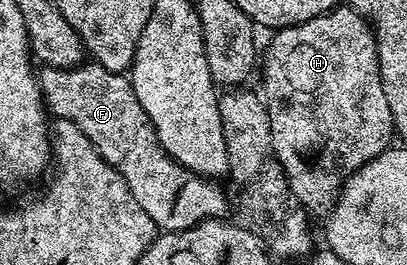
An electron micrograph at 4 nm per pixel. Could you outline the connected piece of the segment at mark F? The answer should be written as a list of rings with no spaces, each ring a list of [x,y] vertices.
[[[81,63],[73,67],[73,69],[59,69],[58,67],[44,67],[39,70],[38,80],[40,83],[40,93],[44,97],[44,104],[47,112],[53,118],[61,117],[70,123],[74,123],[74,127],[78,127],[78,131],[82,131],[82,135],[86,135],[86,139],[90,139],[90,143],[94,143],[94,147],[98,151],[98,155],[102,155],[102,159],[106,159],[106,163],[110,163],[110,167],[114,167],[118,171],[118,175],[122,175],[122,179],[126,179],[126,187],[130,187],[130,195],[134,195],[134,200],[142,206],[142,211],[146,211],[146,215],[150,215],[150,219],[154,219],[157,230],[173,233],[174,231],[182,231],[194,227],[203,221],[213,219],[224,219],[228,214],[228,197],[219,189],[217,182],[210,177],[201,177],[199,173],[190,173],[186,167],[182,167],[168,152],[158,143],[158,137],[154,131],[154,127],[150,123],[150,119],[146,115],[146,111],[142,107],[142,103],[138,103],[138,95],[134,95],[131,80],[123,73],[115,73],[114,71],[106,71],[106,67],[95,63]]]

